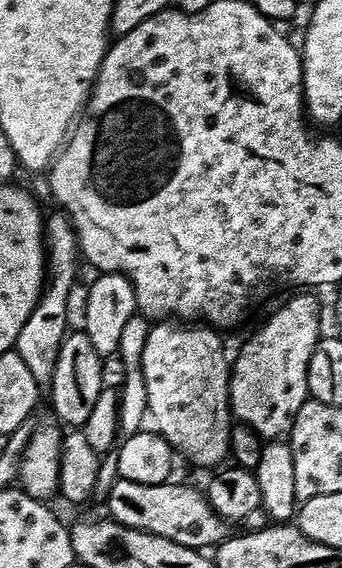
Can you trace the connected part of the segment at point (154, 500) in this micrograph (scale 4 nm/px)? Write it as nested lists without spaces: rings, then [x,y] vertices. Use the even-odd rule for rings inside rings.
[[[116,480],[106,502],[107,516],[131,529],[141,529],[159,537],[182,543],[182,547],[207,550],[215,547],[230,536],[229,522],[219,517],[210,507],[207,496],[192,485],[151,485],[150,483],[130,483]]]

